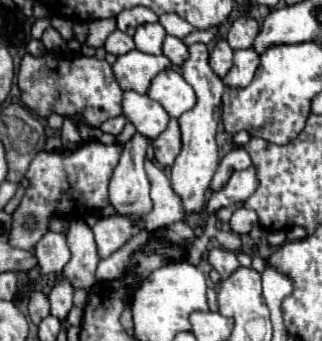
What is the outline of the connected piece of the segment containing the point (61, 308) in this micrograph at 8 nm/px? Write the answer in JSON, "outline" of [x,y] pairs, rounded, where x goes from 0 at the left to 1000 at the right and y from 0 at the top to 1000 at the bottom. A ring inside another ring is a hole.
{"outline":[[[186,821],[161,856],[155,856],[155,897],[161,897],[161,927],[199,938],[224,903],[224,862],[230,862],[230,845],[217,839],[211,821]]]}

